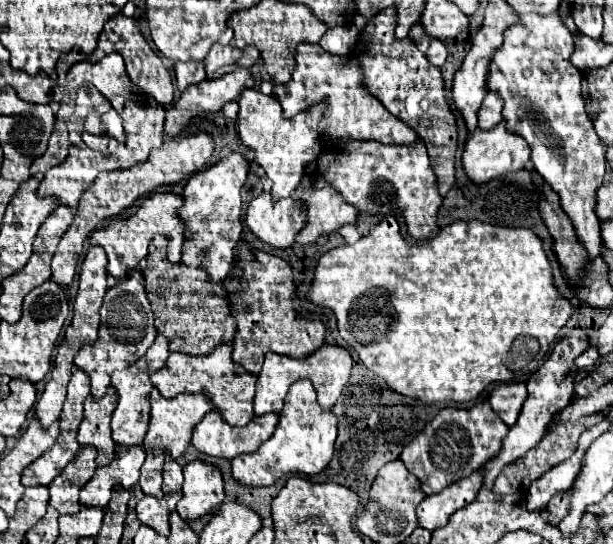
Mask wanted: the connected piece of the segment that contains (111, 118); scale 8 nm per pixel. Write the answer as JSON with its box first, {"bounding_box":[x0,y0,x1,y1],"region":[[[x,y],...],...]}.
{"bounding_box":[85,109,125,143],"region":[[[91,109],[85,119],[85,131],[93,133],[93,135],[111,135],[121,143],[125,141],[125,131],[123,131],[121,117],[117,115],[117,111],[99,115],[95,109]]]}

